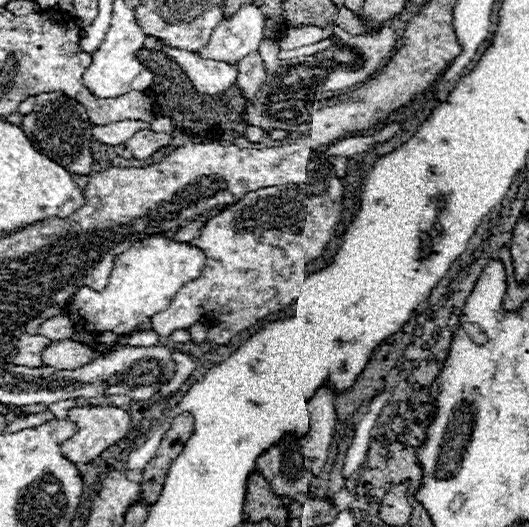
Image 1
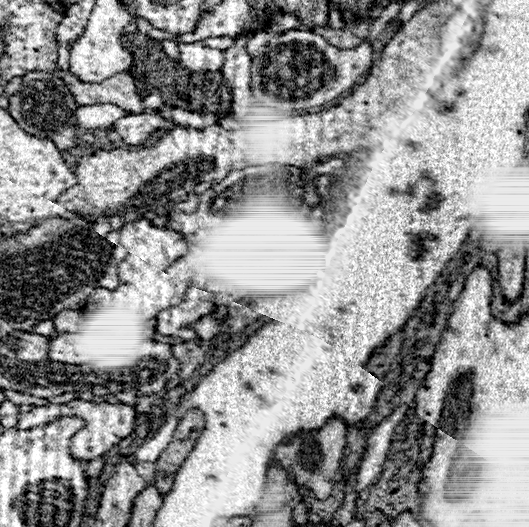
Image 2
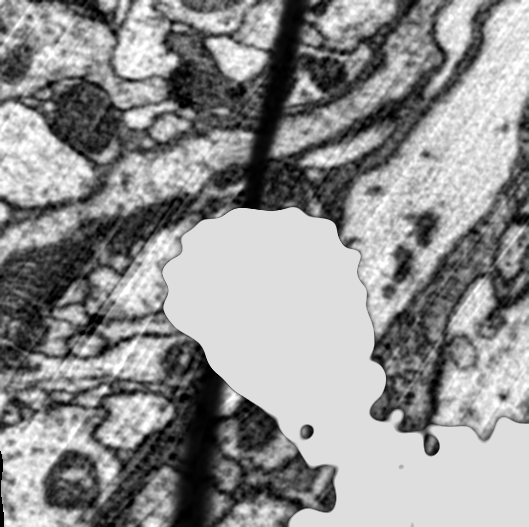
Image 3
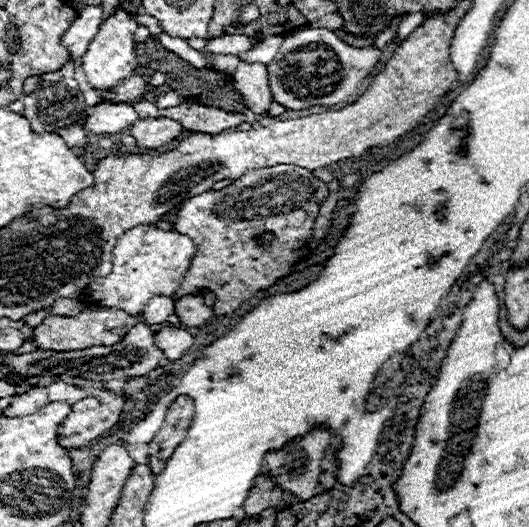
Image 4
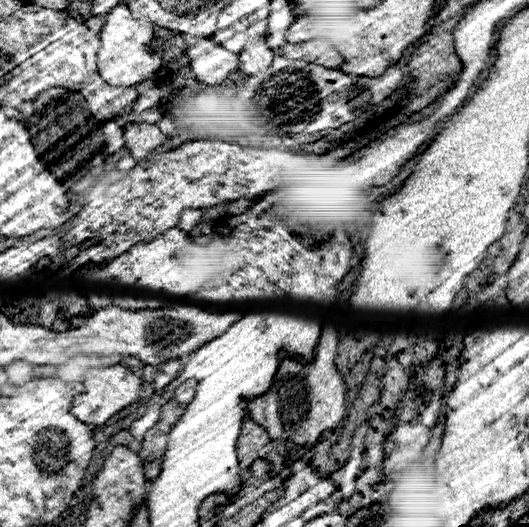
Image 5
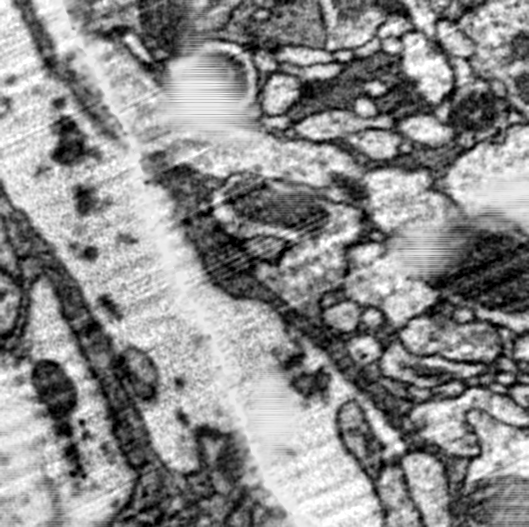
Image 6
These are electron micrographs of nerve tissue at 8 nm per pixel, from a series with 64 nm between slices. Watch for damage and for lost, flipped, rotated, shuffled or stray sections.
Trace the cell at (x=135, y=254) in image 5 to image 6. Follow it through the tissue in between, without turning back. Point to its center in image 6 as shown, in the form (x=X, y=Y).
(x=386, y=277)

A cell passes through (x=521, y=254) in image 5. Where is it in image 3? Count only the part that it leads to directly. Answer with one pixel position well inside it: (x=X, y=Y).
(x=520, y=235)

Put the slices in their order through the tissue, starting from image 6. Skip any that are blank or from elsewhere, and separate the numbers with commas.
6, 4, 2, 1, 3, 5

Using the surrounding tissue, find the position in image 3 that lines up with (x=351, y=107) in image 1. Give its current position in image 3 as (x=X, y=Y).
(x=322, y=120)

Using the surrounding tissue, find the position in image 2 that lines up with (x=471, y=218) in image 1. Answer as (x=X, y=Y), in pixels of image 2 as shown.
(x=461, y=222)

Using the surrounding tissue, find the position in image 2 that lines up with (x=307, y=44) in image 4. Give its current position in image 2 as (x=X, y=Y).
(x=292, y=42)

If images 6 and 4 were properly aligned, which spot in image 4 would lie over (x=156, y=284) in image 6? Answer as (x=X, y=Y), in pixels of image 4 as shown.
(x=370, y=293)

